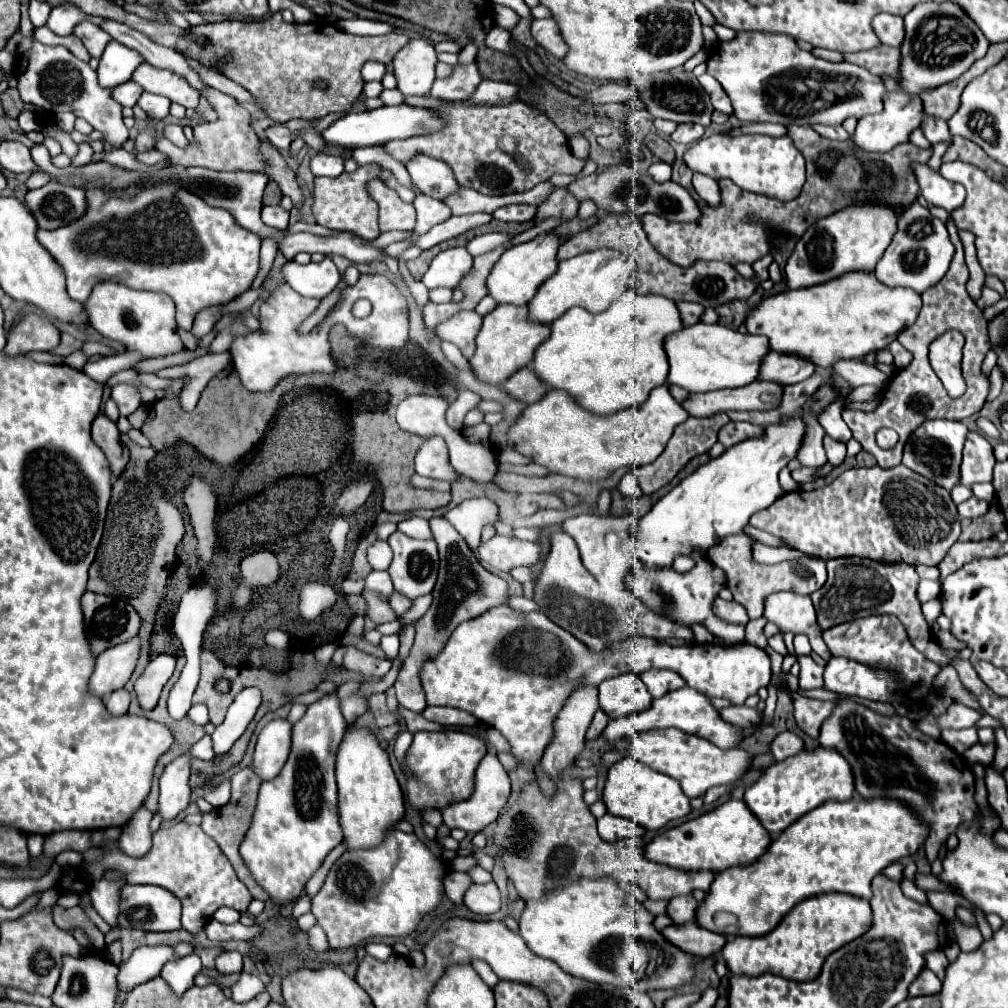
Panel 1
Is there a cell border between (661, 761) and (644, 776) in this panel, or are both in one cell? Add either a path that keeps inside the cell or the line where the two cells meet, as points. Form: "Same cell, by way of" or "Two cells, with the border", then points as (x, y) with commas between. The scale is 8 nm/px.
Two cells, with the border (626, 753), (631, 755), (636, 761), (648, 765), (648, 767), (678, 781), (685, 796), (691, 798)

